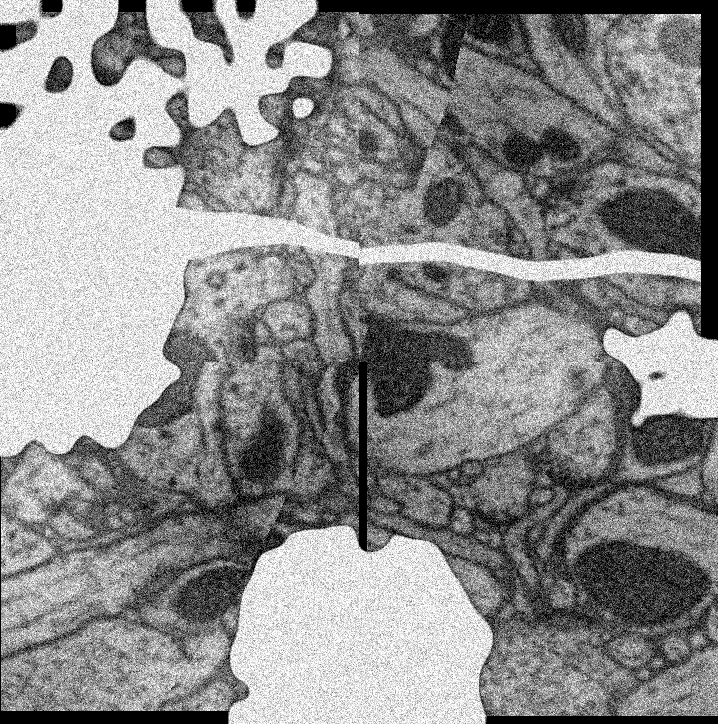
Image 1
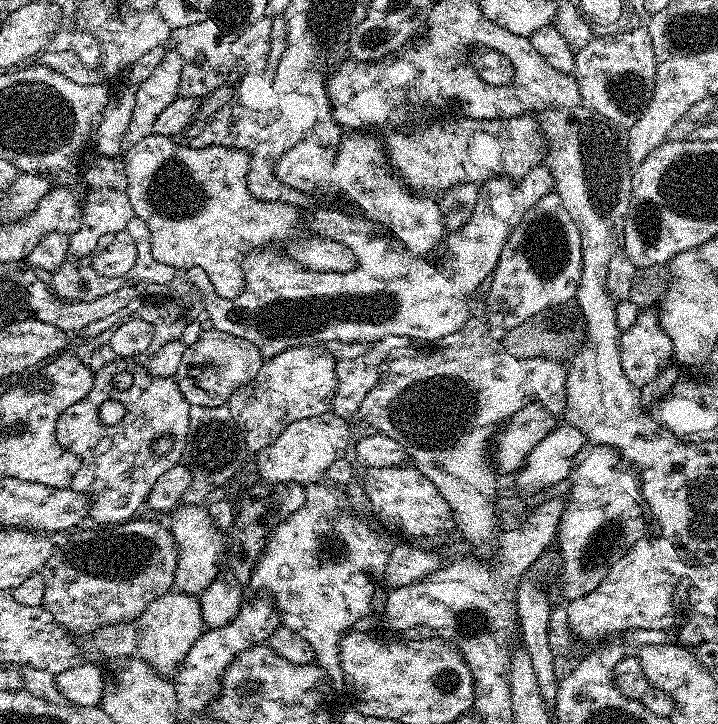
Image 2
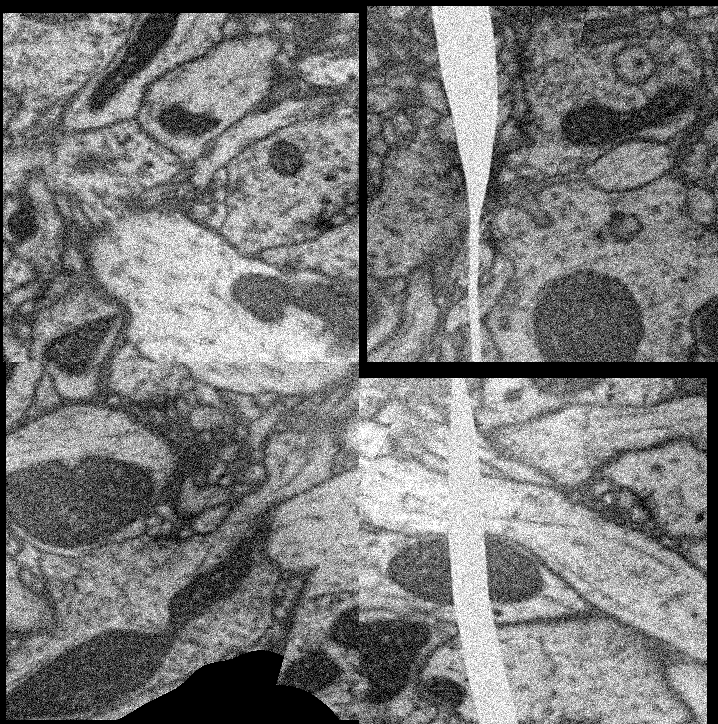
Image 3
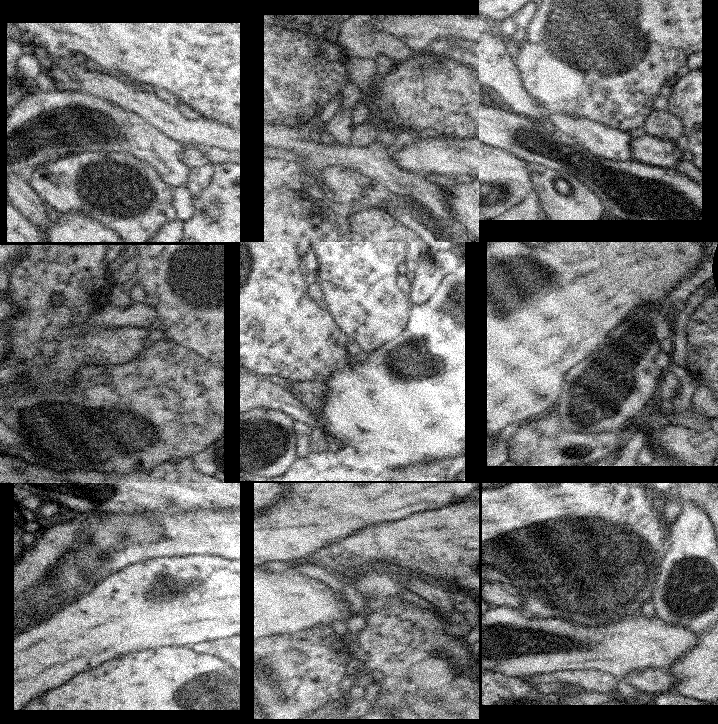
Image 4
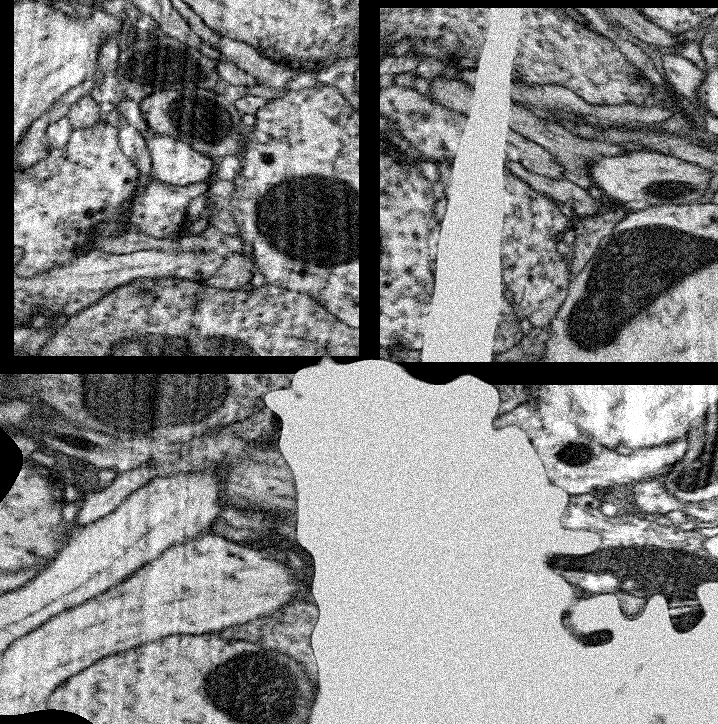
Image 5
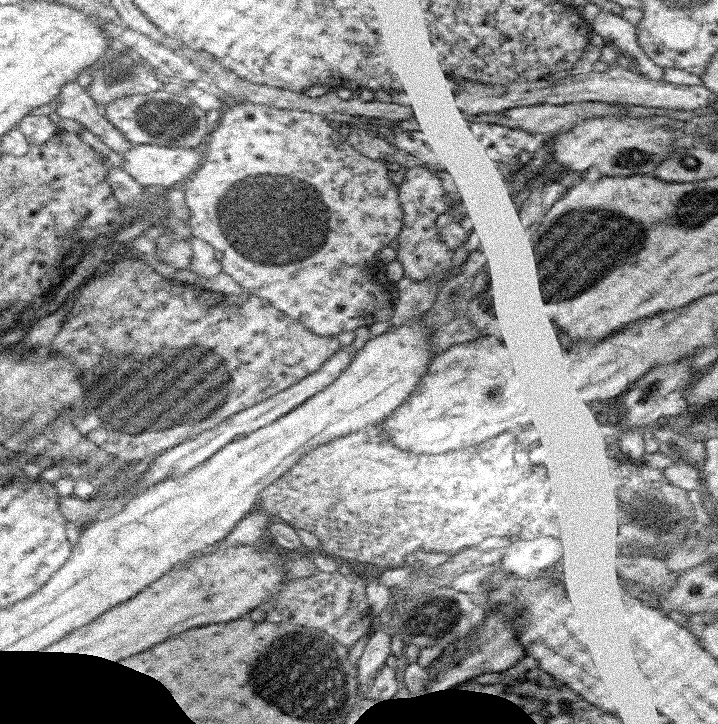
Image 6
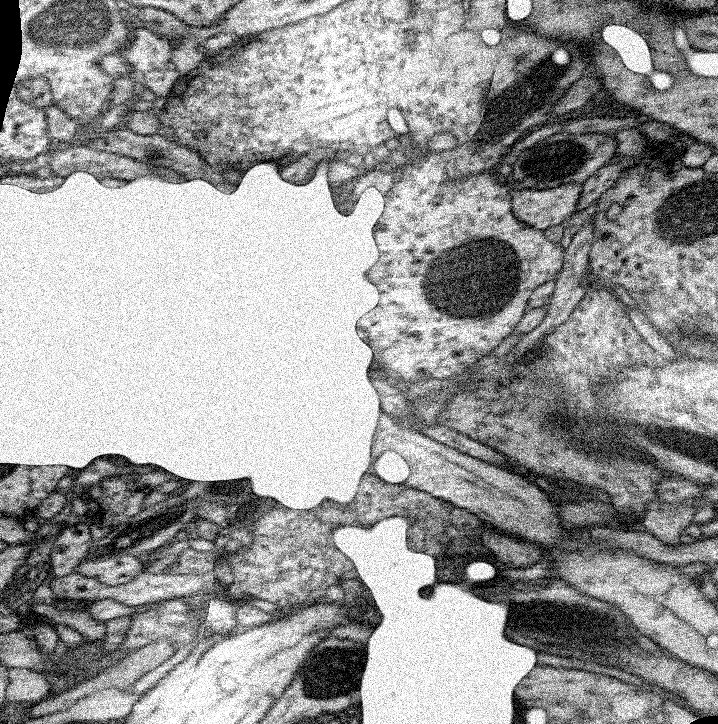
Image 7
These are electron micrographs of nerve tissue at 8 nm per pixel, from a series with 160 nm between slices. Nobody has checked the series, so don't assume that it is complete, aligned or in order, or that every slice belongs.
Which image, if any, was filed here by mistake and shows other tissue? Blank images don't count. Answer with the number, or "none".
2

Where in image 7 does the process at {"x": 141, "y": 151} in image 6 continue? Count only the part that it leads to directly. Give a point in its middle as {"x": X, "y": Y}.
{"x": 552, "y": 206}

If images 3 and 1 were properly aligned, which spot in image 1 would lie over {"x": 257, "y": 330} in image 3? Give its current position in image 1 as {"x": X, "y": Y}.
{"x": 479, "y": 373}

